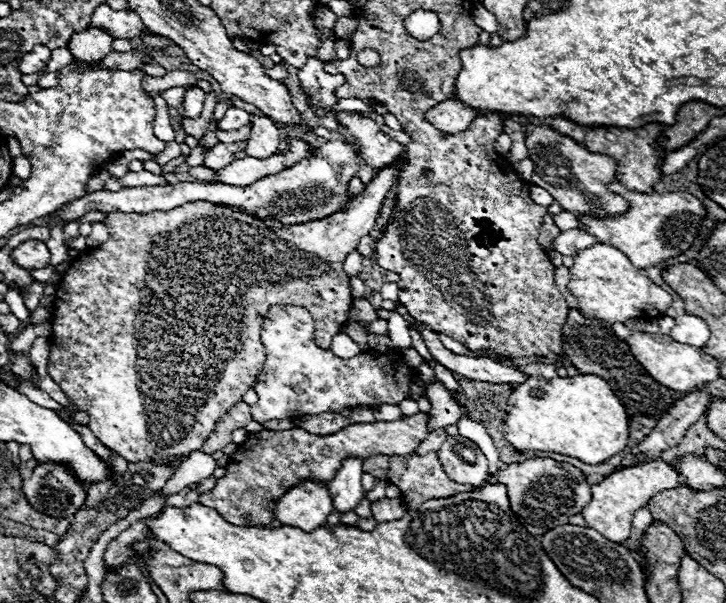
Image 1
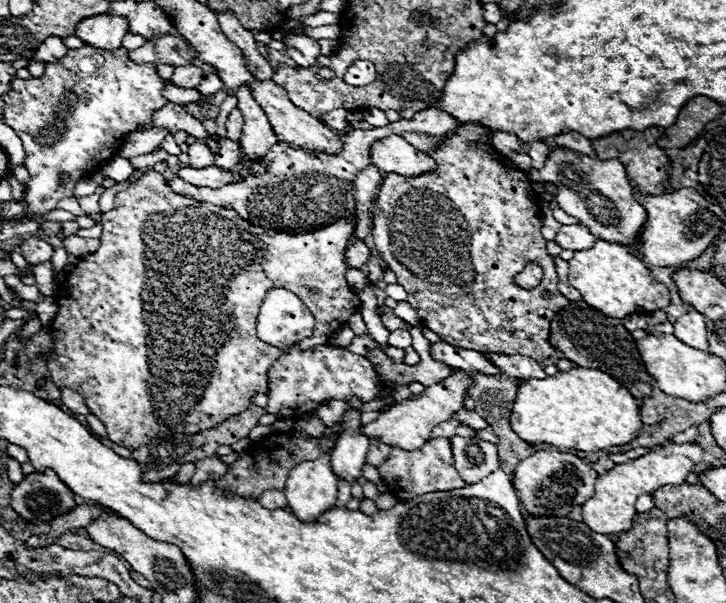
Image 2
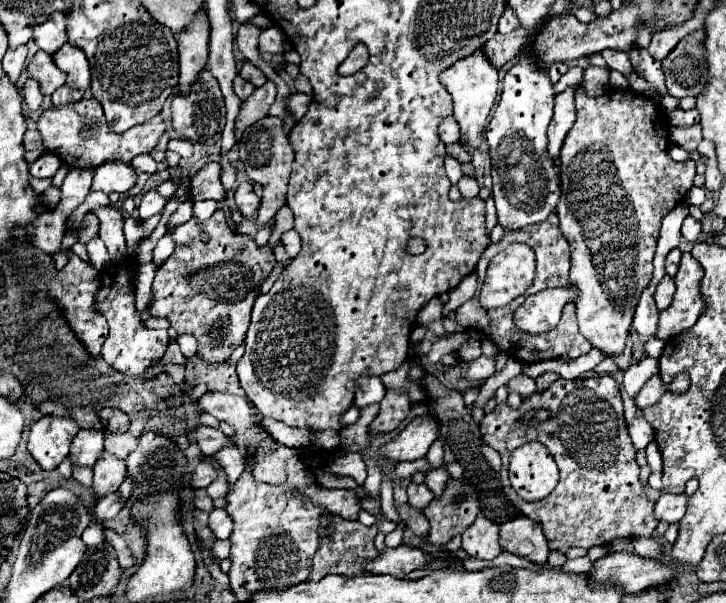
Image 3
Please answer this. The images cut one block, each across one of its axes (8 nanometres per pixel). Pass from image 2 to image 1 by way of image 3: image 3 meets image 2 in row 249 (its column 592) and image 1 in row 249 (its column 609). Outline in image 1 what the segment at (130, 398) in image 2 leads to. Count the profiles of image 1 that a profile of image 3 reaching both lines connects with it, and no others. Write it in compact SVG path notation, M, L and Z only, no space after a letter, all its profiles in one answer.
M394 164L388 168L382 168L378 176L366 184L366 190L352 198L344 210L318 220L318 222L308 222L308 224L290 224L284 226L280 222L270 222L270 220L260 220L254 216L248 216L244 212L236 212L228 206L218 206L210 202L190 202L172 210L154 210L148 214L124 214L124 212L110 212L104 220L110 238L102 242L100 246L92 248L86 252L86 256L78 256L78 260L72 260L72 266L66 270L62 276L62 284L58 286L56 300L52 314L52 332L50 334L50 362L48 362L48 376L66 392L80 410L86 410L90 416L88 426L92 432L116 454L126 458L128 462L136 460L146 460L146 458L158 458L160 462L168 462L172 456L178 454L190 454L198 450L212 430L216 428L218 420L226 410L230 410L234 404L242 402L242 396L248 388L256 384L258 374L264 368L264 350L260 342L260 328L262 320L266 316L266 310L278 302L294 302L296 306L304 306L310 310L316 326L316 344L320 348L330 348L332 336L340 332L342 324L348 320L348 312L352 306L352 294L350 294L350 276L344 272L344 260L346 256L356 250L358 242L362 236L370 234L370 230L376 224L378 210L382 206L382 200L390 186L396 182L398 172L402 164Z

